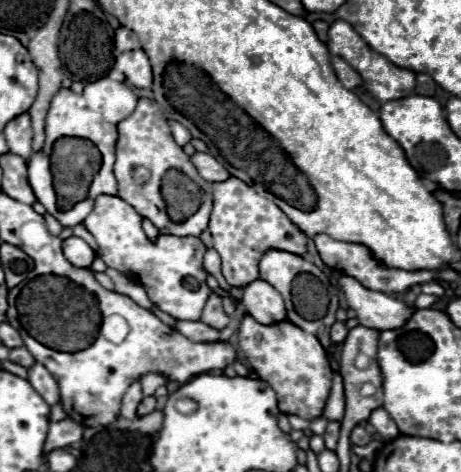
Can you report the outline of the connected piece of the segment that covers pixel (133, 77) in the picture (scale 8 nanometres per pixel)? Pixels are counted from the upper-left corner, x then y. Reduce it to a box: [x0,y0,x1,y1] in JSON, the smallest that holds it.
[115,49,153,87]

